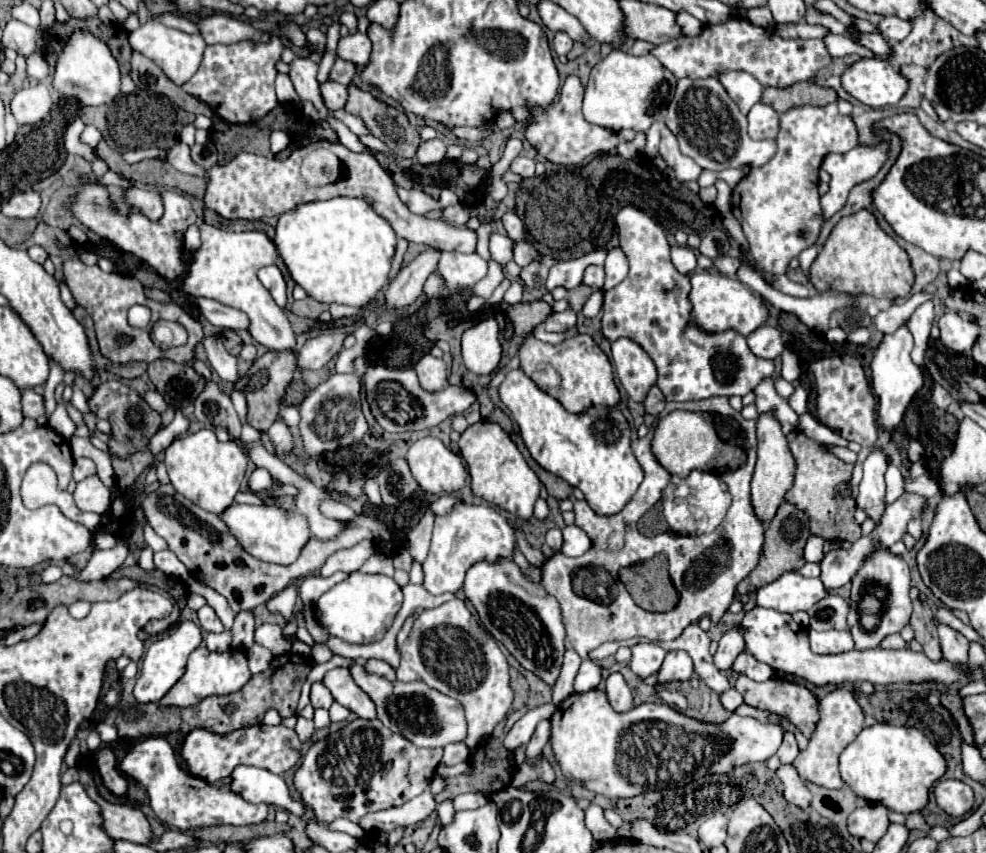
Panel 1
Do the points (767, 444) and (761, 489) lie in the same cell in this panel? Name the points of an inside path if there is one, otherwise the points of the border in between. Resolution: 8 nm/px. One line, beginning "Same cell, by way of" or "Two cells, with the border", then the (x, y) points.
Same cell, by way of (770, 467)

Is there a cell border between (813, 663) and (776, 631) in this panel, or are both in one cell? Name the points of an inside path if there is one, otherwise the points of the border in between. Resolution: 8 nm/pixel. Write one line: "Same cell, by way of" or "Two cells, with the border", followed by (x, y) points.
Same cell, by way of (791, 651)

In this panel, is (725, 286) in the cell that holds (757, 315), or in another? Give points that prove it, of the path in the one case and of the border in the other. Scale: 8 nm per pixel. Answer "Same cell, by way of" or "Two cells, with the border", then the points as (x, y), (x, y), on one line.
Same cell, by way of (743, 298)

